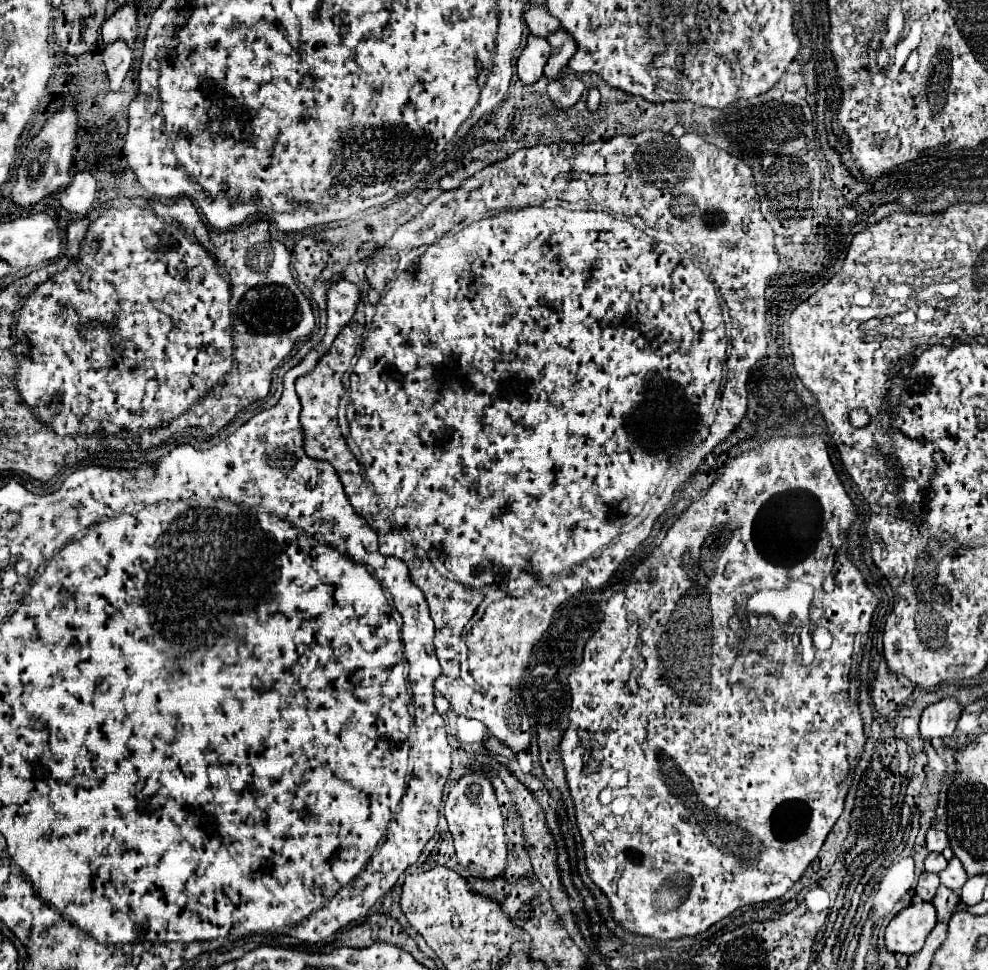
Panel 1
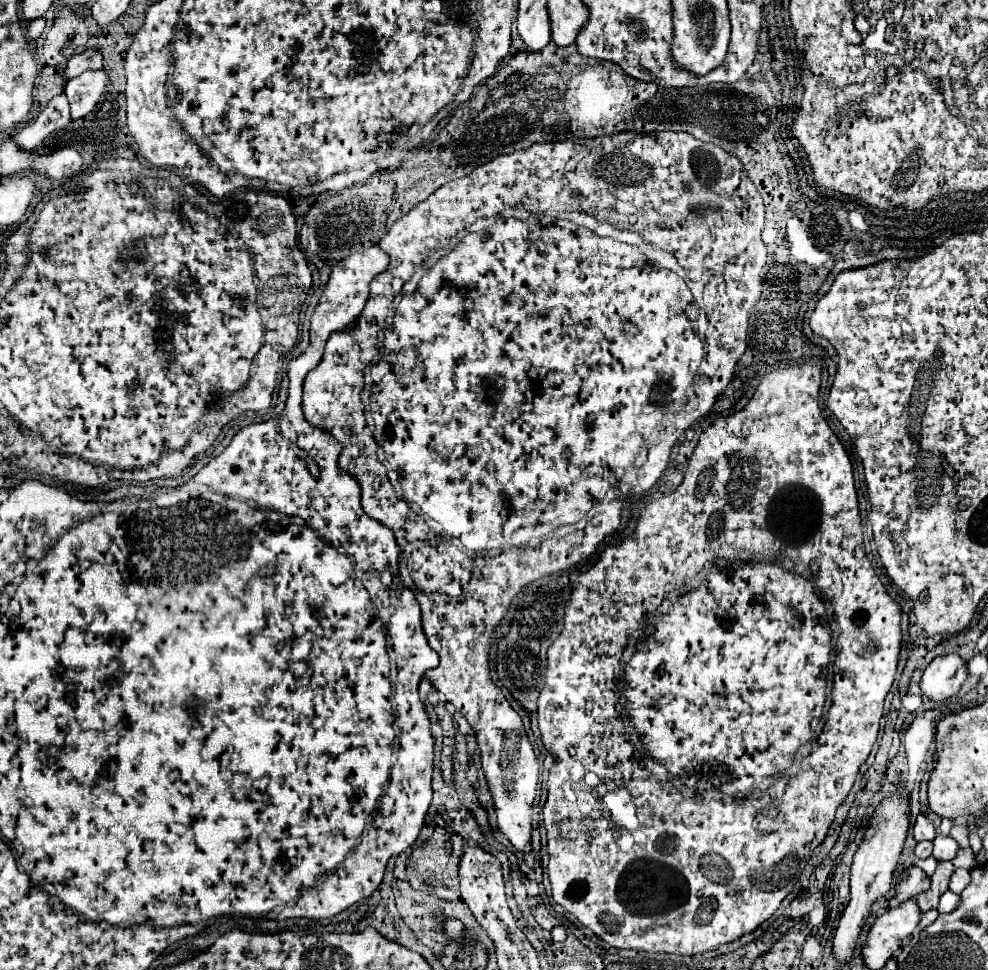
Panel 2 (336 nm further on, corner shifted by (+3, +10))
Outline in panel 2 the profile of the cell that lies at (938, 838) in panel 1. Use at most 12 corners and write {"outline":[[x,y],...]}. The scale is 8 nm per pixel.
{"outline":[[918,815],[914,823],[916,841],[932,841],[936,829],[932,821]]}

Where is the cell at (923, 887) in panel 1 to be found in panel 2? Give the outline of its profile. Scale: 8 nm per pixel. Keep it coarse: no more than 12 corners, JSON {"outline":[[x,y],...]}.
{"outline":[[916,865],[908,867],[894,897],[906,901],[928,891],[930,877]]}

